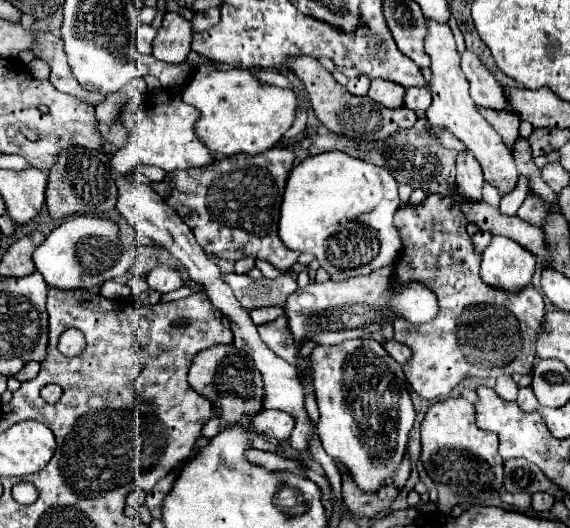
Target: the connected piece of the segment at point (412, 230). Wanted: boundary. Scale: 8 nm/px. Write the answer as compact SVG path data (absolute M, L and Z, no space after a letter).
M429 194L419 206L401 206L395 212L395 228L399 228L399 236L403 242L403 250L393 264L395 284L423 284L425 288L435 290L439 298L439 312L435 320L427 324L411 324L409 320L395 318L393 332L395 340L403 342L411 348L413 356L407 364L403 364L403 372L411 388L423 398L439 398L449 394L463 376L481 376L481 378L499 378L503 374L529 374L533 368L533 346L539 322L545 314L543 296L533 284L527 284L523 292L503 292L499 288L491 288L483 284L479 276L481 256L473 252L471 238L465 230L467 220L459 210L459 204L451 196L435 196Z

